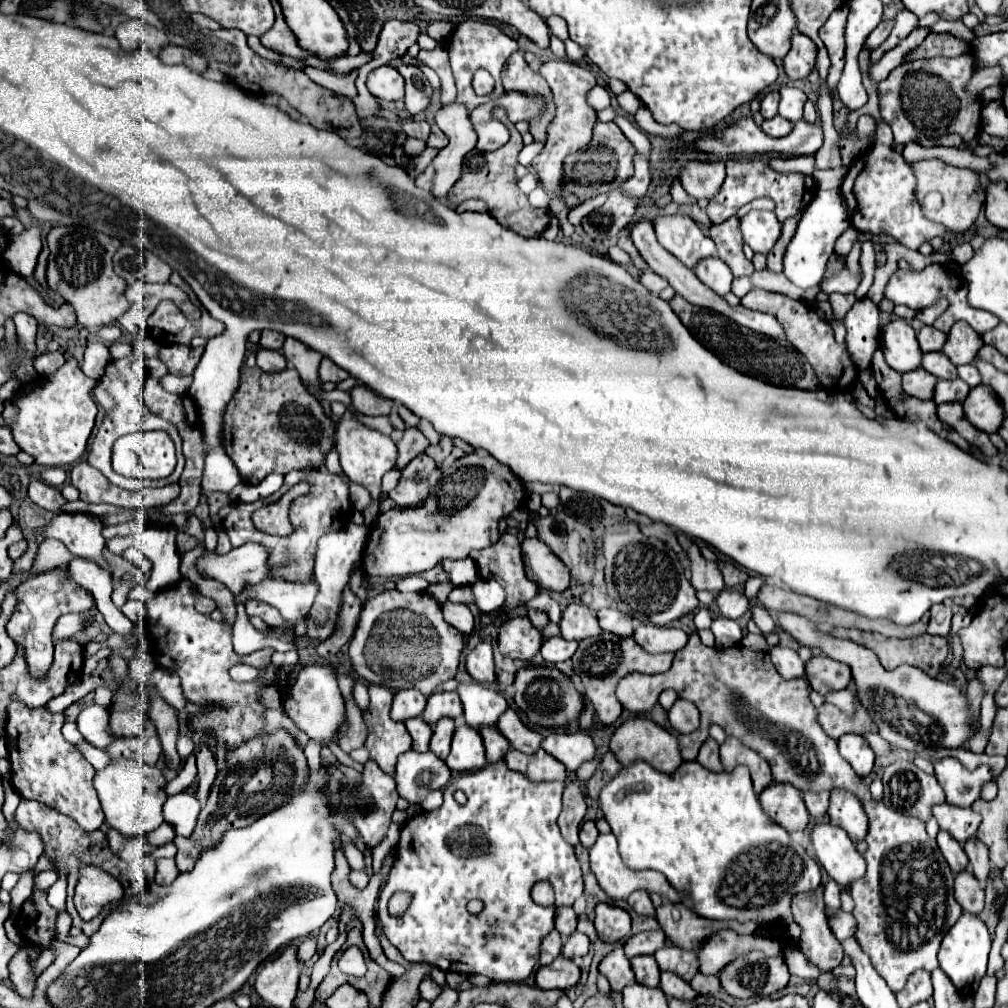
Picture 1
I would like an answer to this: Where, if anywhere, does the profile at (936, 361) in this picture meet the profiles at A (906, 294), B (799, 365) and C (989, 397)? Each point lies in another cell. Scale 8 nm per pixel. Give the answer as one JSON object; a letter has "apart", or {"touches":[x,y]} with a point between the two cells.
{"A":"apart","B":"apart","C":"apart"}

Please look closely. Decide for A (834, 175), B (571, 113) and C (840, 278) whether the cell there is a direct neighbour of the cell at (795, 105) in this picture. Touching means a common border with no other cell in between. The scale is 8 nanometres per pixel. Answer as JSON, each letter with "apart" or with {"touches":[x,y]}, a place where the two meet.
{"A":"apart","B":"apart","C":"apart"}

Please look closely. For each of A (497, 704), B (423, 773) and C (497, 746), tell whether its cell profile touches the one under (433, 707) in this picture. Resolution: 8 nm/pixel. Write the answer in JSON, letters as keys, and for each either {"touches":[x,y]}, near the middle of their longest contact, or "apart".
{"A":{"touches":[460,702]},"B":"apart","C":"apart"}

